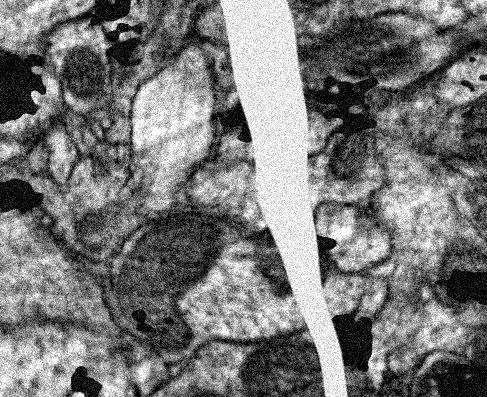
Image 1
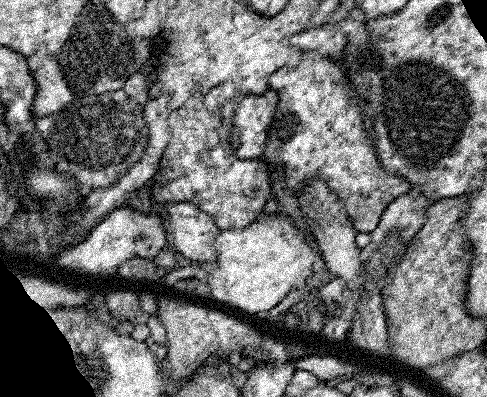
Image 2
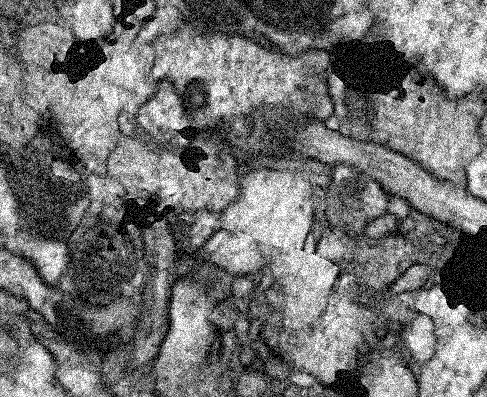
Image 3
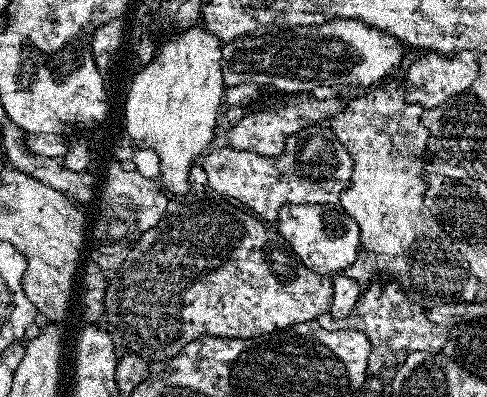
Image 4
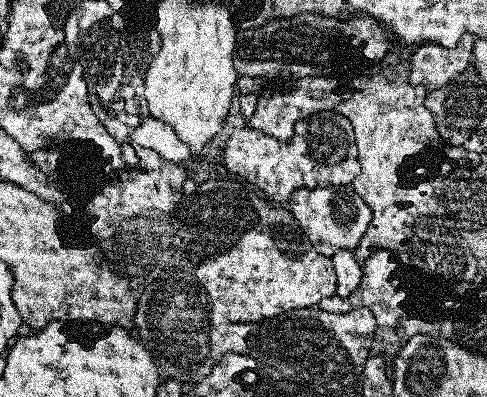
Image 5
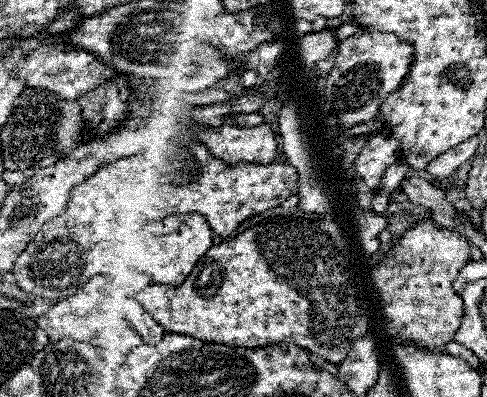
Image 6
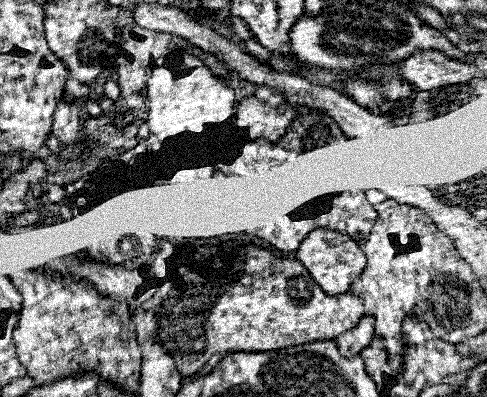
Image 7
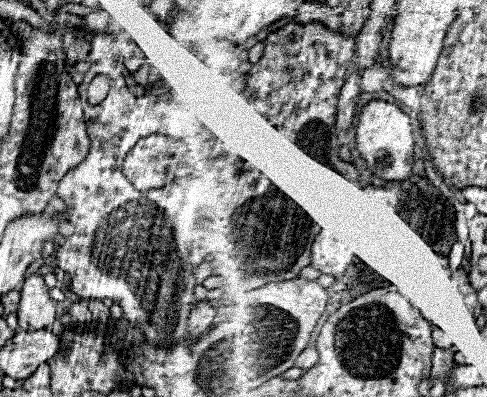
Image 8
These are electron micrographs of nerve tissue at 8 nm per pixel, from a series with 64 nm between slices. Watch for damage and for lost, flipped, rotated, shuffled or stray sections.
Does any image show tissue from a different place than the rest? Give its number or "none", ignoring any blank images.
8

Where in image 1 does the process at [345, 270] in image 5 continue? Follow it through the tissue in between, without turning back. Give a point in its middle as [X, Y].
[378, 294]

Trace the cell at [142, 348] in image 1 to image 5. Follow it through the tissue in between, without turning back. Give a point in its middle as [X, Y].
[170, 390]

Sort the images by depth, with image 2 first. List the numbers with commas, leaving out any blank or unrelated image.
2, 3, 7, 6, 1, 4, 5

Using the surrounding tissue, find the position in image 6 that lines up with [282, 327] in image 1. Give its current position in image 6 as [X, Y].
[209, 331]

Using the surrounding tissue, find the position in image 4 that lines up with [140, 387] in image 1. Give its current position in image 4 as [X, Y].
[120, 382]

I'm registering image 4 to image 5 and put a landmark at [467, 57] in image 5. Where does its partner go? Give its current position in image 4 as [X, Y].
[468, 72]

